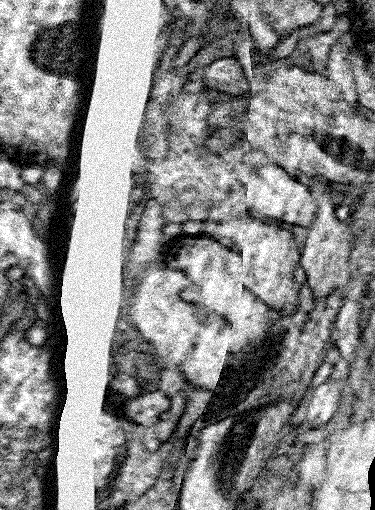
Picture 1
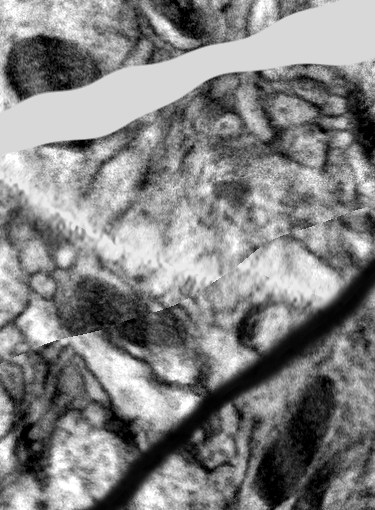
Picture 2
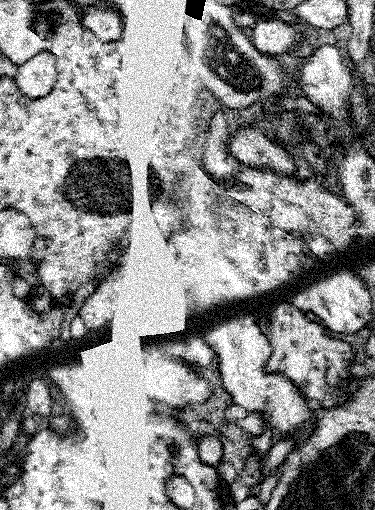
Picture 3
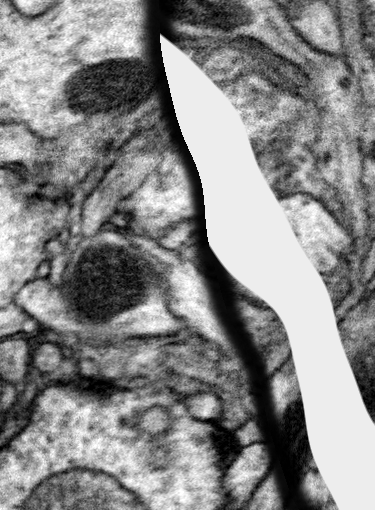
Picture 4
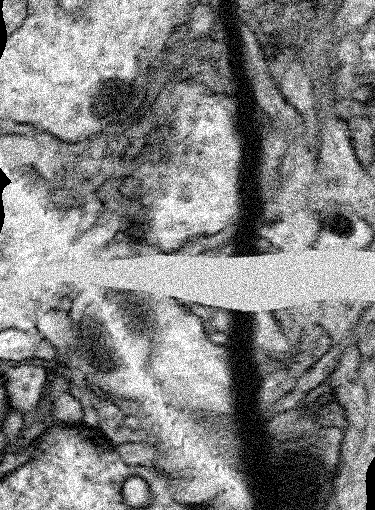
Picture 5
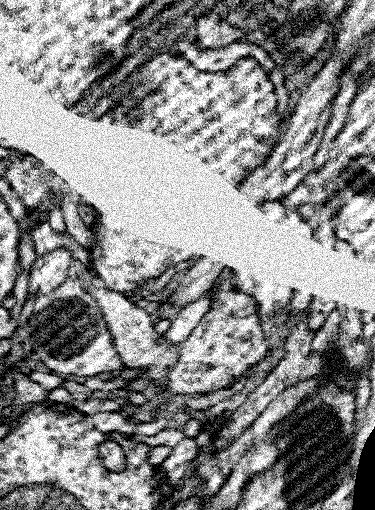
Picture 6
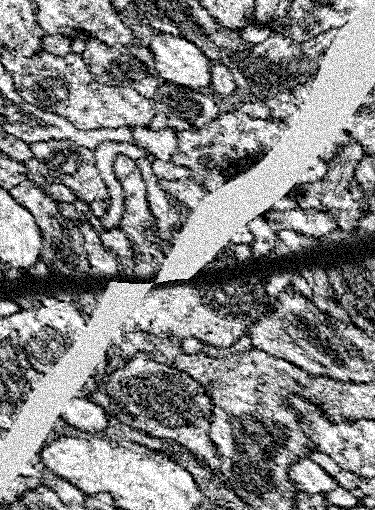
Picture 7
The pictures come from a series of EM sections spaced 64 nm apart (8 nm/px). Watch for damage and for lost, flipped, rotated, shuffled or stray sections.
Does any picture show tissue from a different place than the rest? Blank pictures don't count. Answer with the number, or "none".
7

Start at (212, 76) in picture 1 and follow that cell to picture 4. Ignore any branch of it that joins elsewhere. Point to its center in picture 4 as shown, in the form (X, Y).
(227, 65)

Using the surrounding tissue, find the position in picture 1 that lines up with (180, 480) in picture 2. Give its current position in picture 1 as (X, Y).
(106, 435)

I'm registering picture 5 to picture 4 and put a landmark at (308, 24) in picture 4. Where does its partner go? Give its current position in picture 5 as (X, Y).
(282, 70)

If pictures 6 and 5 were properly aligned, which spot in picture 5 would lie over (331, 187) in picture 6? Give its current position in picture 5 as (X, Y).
(299, 225)

